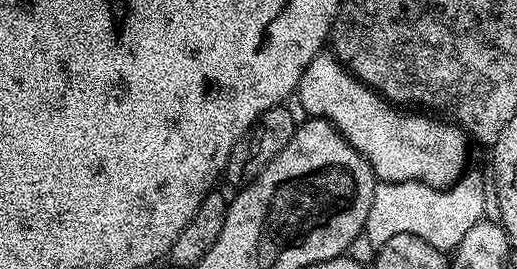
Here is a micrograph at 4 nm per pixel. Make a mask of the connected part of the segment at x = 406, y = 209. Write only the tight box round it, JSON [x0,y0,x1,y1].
[364,170,485,253]

